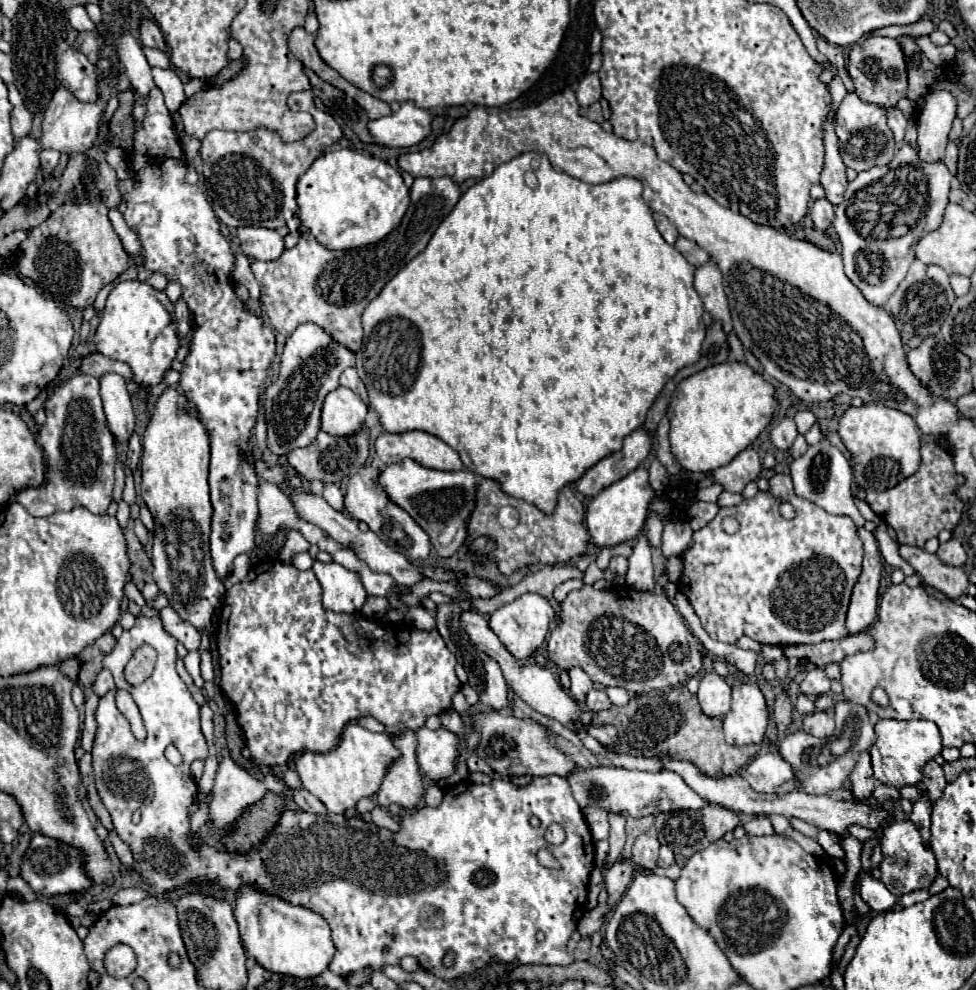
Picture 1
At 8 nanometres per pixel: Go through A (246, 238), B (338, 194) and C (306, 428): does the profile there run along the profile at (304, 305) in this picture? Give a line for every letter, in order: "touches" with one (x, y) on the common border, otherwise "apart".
A: touches (269, 260)
B: touches (365, 245)
C: touches (326, 331)

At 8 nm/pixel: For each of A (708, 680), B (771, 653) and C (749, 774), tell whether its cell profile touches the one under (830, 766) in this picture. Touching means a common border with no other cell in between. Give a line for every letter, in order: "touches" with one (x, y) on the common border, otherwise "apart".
A: apart
B: apart
C: touches (791, 768)

